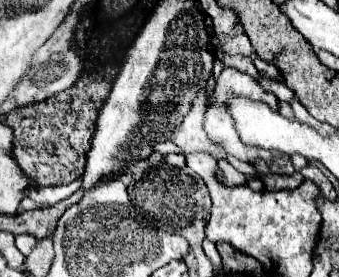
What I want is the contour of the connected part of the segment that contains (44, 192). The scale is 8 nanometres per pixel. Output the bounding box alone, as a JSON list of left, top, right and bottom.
[30,179,82,205]

